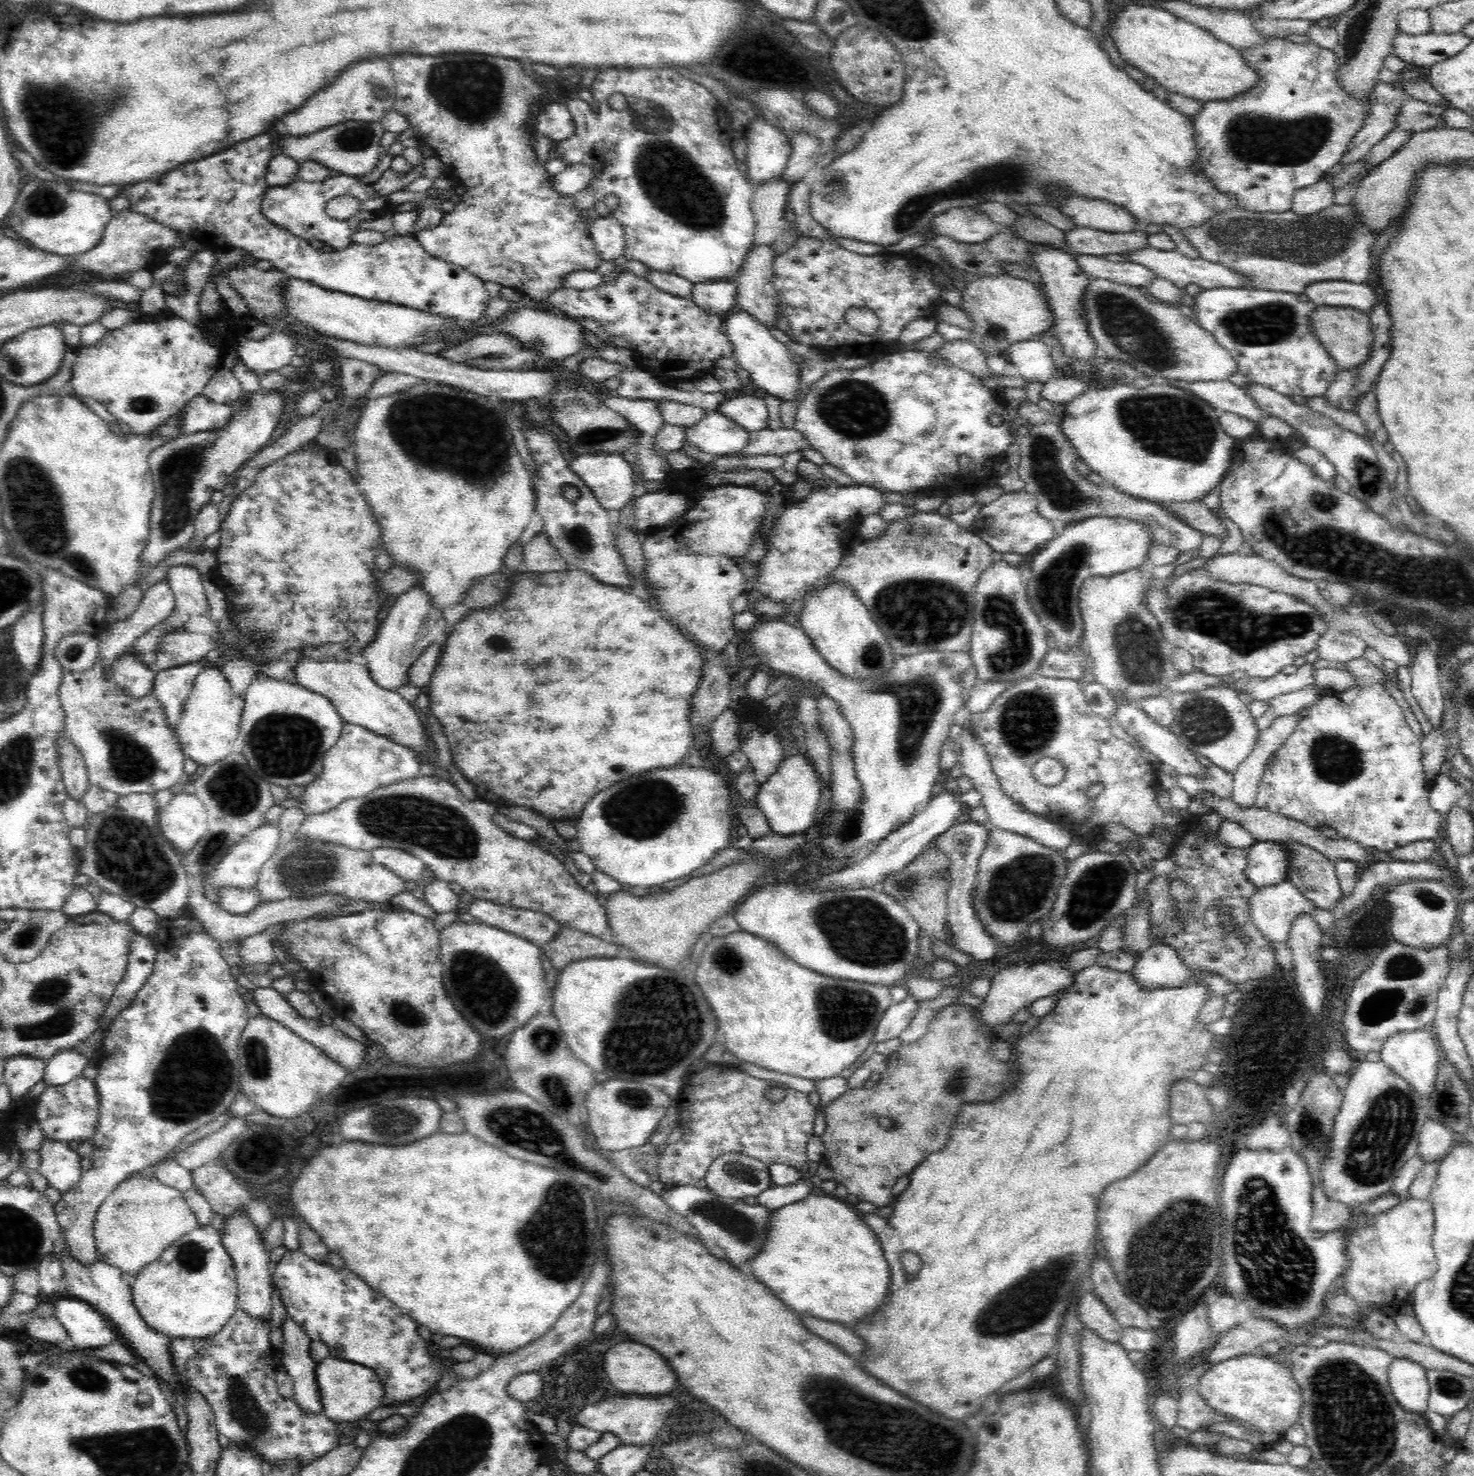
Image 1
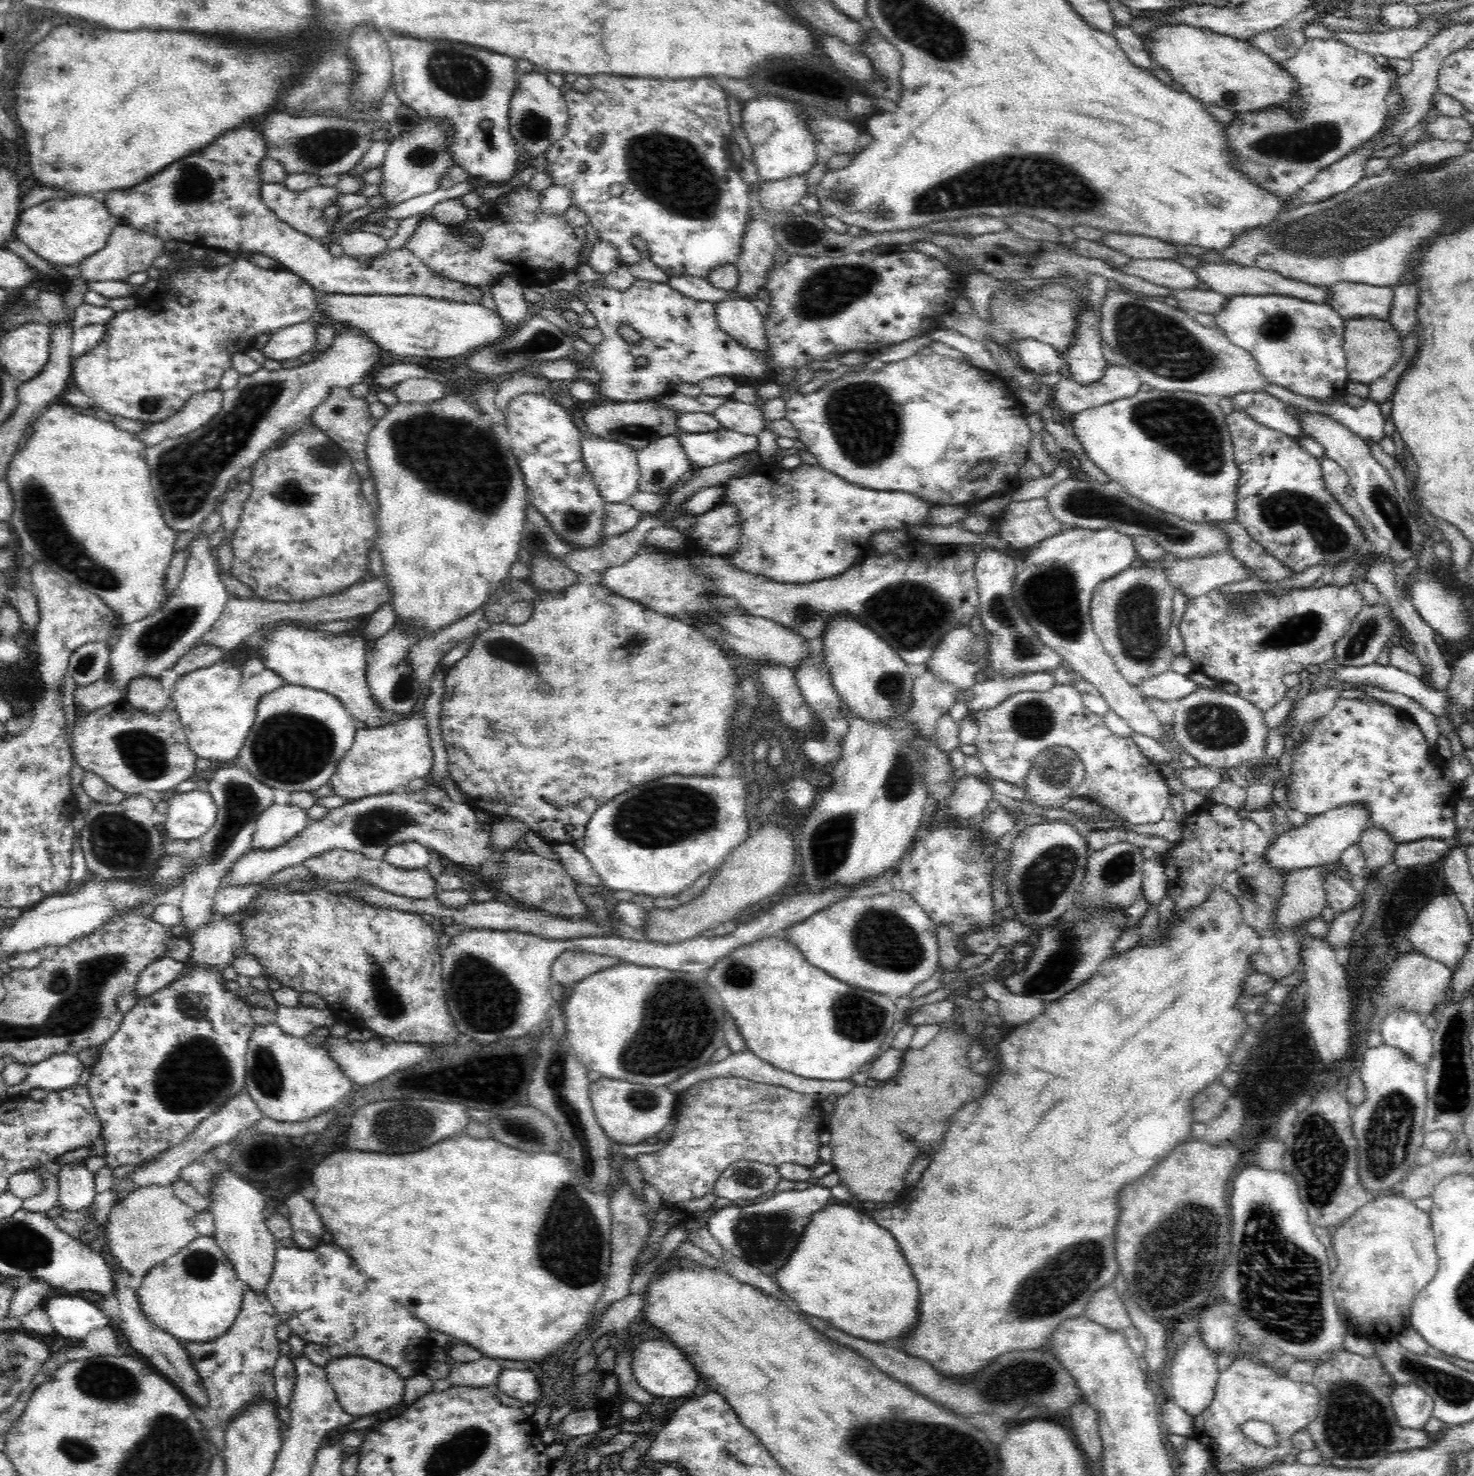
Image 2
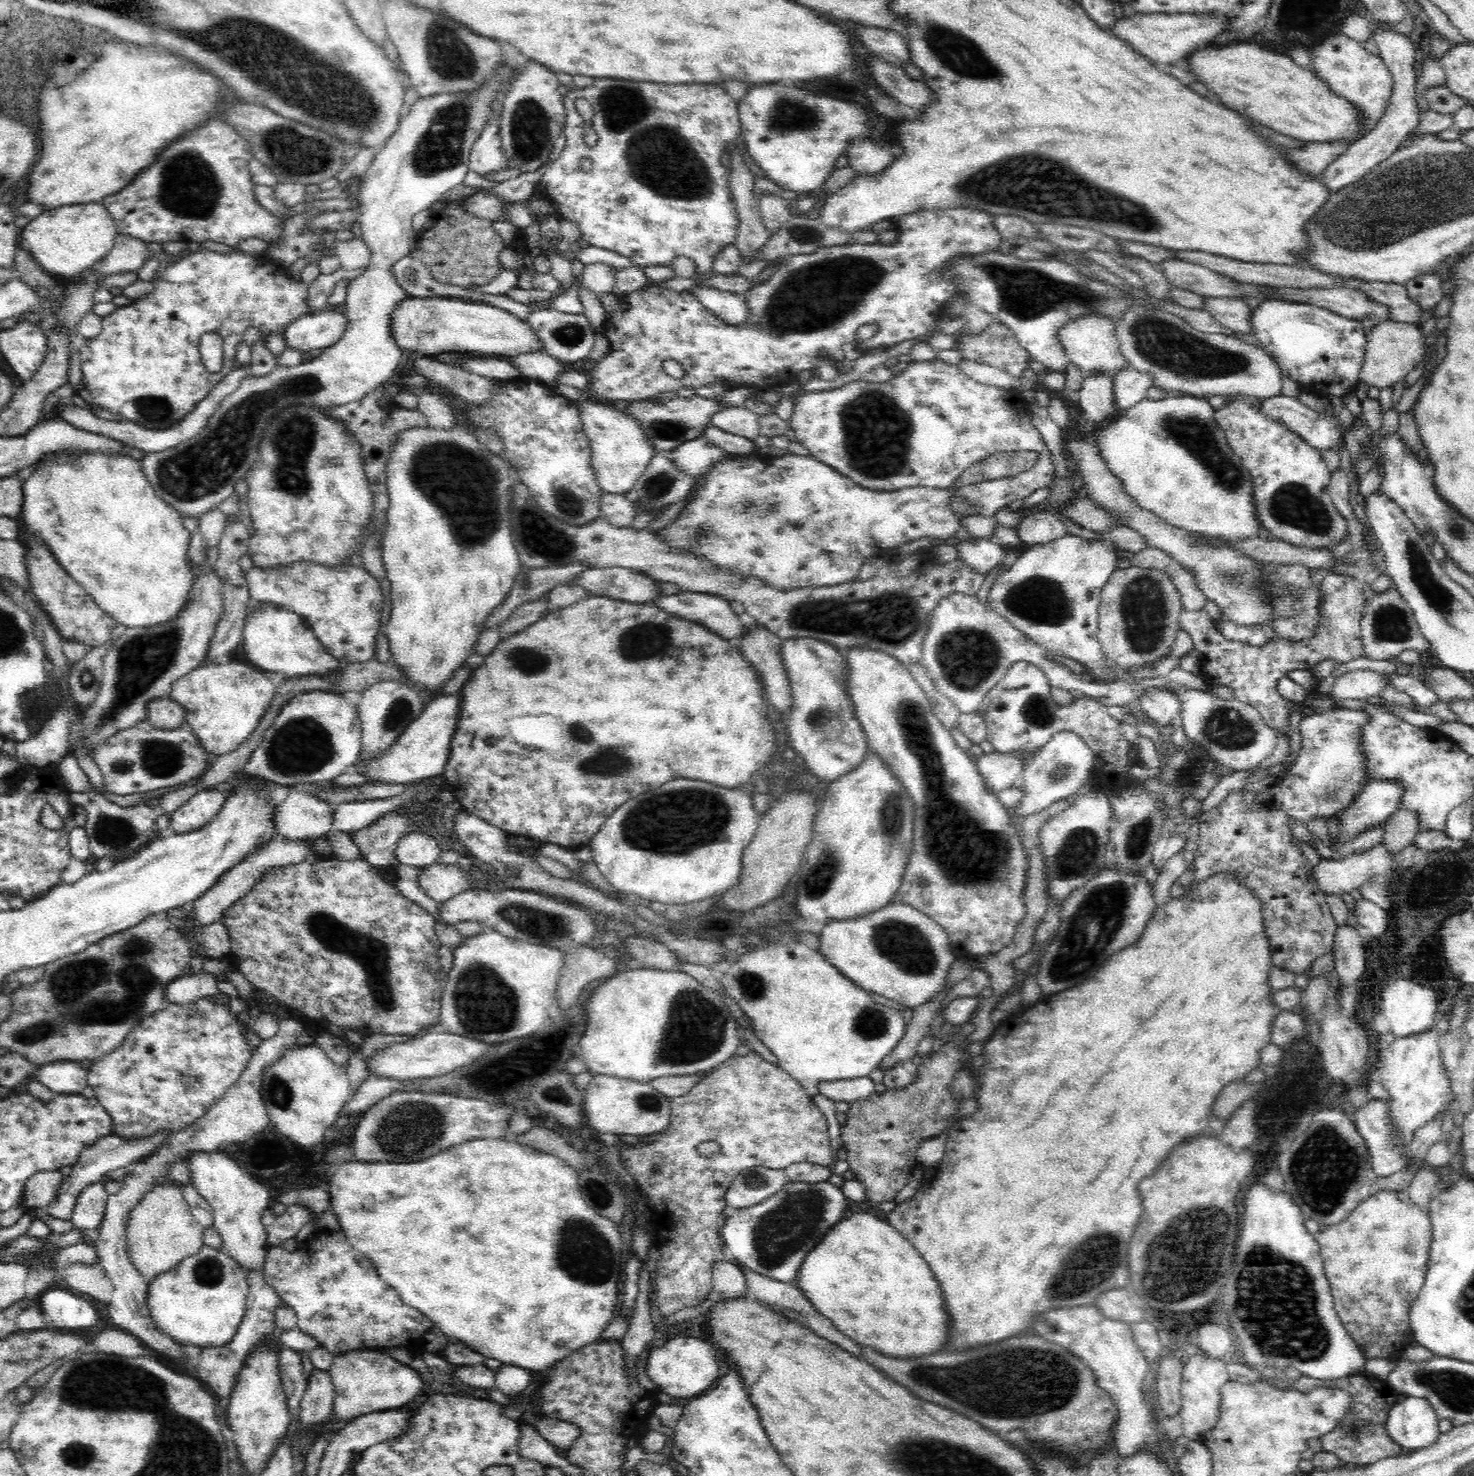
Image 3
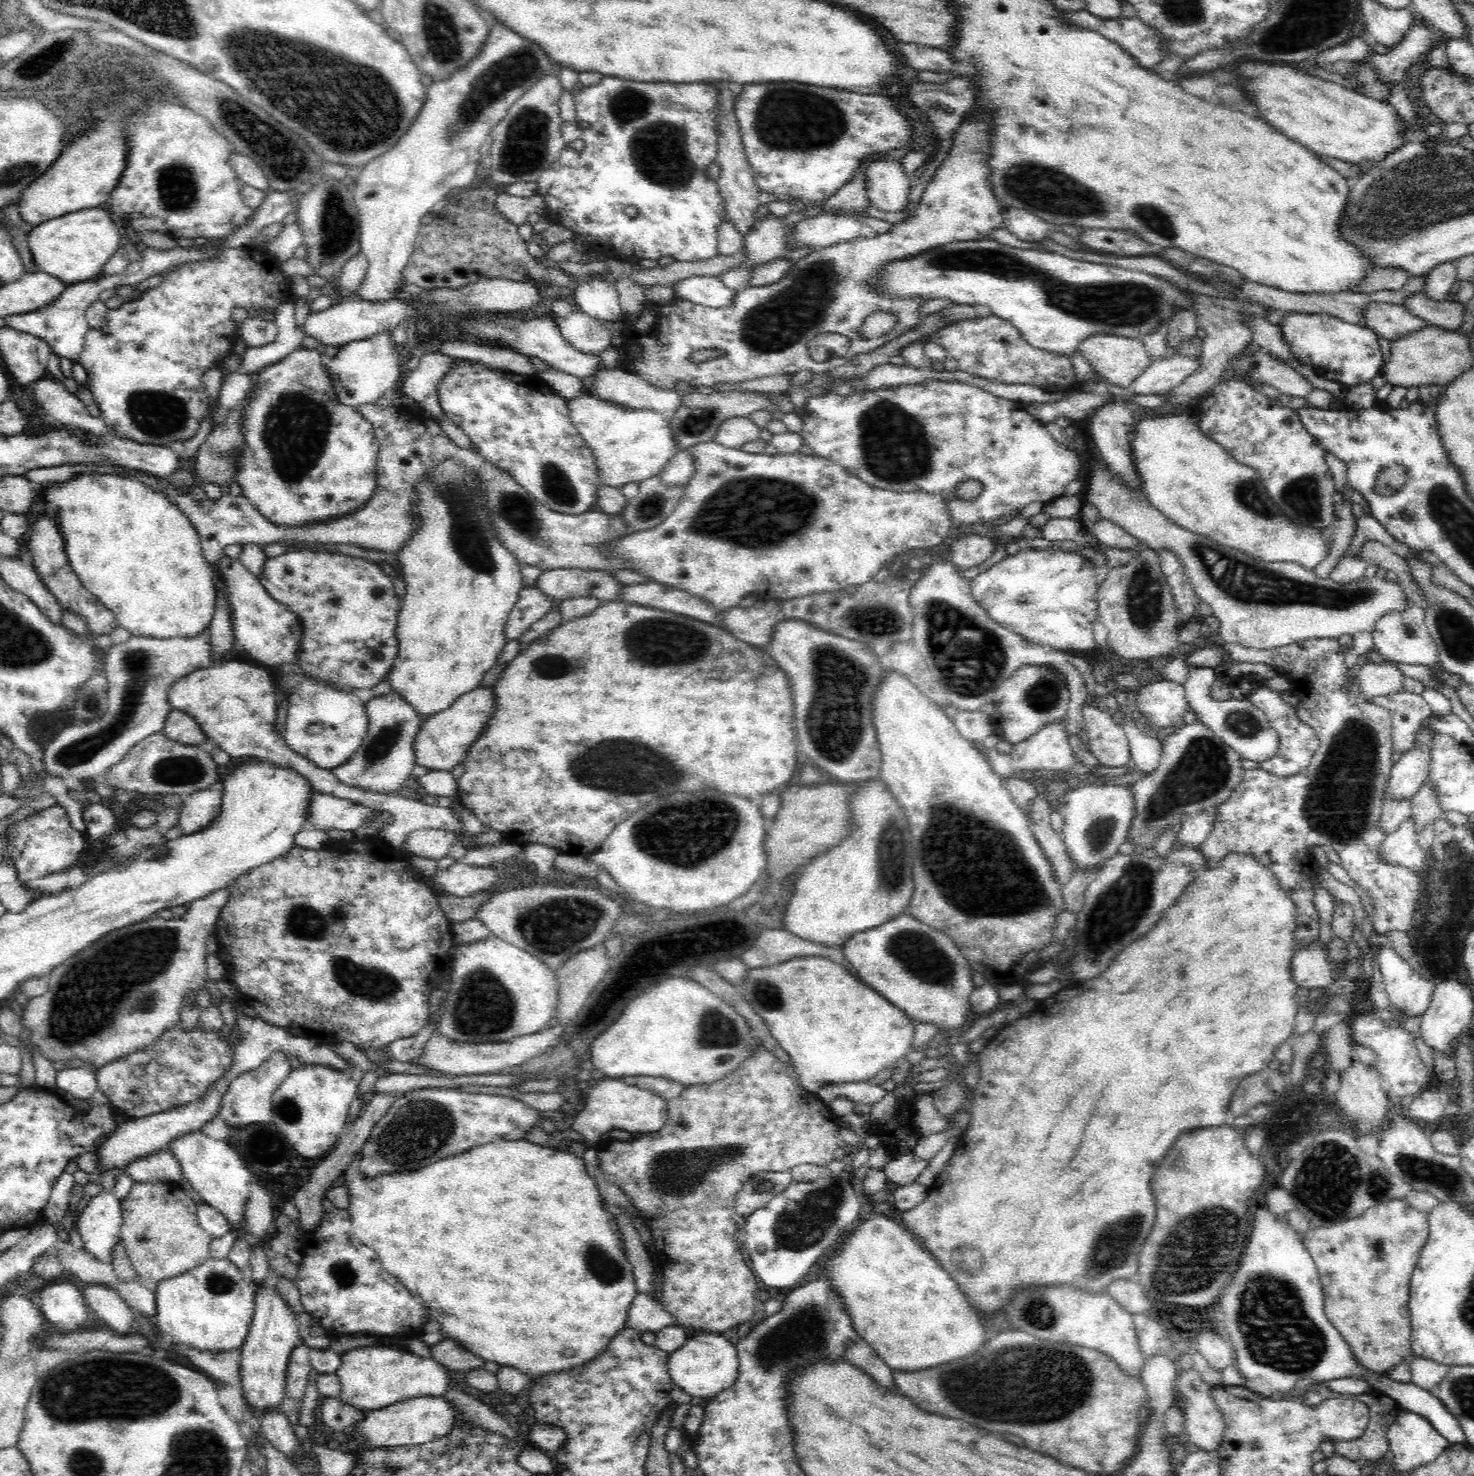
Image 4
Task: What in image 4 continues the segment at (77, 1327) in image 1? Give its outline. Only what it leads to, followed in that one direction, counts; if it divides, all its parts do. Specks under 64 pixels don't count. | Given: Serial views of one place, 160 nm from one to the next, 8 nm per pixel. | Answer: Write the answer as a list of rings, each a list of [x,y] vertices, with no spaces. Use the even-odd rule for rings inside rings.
[[[54,1282],[38,1294],[40,1297],[40,1311],[43,1318],[52,1325],[73,1324],[82,1326],[88,1316],[89,1307],[79,1286],[72,1282]],[[82,1322],[82,1324],[78,1324]]]

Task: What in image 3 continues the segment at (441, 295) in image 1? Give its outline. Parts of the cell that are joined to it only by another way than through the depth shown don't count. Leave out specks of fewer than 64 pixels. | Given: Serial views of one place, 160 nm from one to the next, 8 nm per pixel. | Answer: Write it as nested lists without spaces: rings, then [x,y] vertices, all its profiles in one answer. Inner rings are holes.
[[[211,118],[206,120],[202,126],[198,126],[196,130],[186,133],[183,137],[172,141],[166,148],[159,154],[158,162],[142,169],[137,174],[136,178],[126,185],[122,190],[117,193],[111,194],[101,201],[102,204],[108,209],[108,212],[113,218],[114,224],[116,225],[119,234],[127,234],[128,236],[142,239],[143,241],[165,242],[170,241],[186,241],[186,242],[204,242],[207,240],[214,240],[216,242],[222,242],[228,246],[237,248],[238,243],[246,238],[260,238],[269,243],[270,246],[273,242],[278,242],[282,236],[282,223],[280,219],[272,214],[269,210],[266,210],[256,198],[254,194],[254,184],[250,171],[248,170],[249,160],[253,157],[253,150],[251,149],[250,143],[241,136],[241,134],[234,131],[234,127],[226,125],[226,123],[220,120]]]

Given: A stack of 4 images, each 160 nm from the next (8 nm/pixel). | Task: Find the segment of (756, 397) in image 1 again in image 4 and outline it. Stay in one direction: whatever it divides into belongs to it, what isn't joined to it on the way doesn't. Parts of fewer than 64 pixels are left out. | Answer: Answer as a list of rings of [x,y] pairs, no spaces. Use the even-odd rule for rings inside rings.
[[[738,416],[722,422],[714,440],[722,446],[740,449],[744,444],[760,439],[761,429],[748,417]]]

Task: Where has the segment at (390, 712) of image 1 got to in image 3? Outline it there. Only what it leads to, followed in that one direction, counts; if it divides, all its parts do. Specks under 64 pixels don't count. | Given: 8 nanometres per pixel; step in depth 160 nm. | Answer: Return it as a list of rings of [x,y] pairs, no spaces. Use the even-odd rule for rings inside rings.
[[[250,602],[247,610],[242,640],[246,658],[261,670],[284,672],[290,678],[306,675],[327,675],[346,662],[330,656],[304,619],[294,612],[285,611],[279,605],[267,602]]]

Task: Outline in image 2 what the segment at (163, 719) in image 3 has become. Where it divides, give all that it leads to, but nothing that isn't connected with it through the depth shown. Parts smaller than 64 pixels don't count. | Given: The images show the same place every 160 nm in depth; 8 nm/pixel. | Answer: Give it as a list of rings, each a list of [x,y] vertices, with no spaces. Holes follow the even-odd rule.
[[[140,676],[126,686],[126,702],[138,710],[156,714],[171,707],[172,700],[160,679]]]

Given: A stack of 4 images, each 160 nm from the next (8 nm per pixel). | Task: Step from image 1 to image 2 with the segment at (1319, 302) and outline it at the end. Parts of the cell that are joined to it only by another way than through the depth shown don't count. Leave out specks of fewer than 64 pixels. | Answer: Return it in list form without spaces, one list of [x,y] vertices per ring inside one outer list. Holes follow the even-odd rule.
[[[1338,282],[1328,287],[1332,298],[1328,304],[1345,320],[1378,318],[1389,320],[1394,300],[1391,286],[1372,286],[1361,282]]]

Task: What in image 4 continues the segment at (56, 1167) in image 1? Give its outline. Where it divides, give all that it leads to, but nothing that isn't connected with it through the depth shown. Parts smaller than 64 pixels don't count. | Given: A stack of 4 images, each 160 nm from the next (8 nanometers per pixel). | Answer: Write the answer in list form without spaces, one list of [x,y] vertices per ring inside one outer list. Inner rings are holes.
[[[95,1188],[76,1220],[83,1248],[100,1262],[112,1263],[112,1250],[120,1242],[122,1220],[121,1199],[113,1192]]]

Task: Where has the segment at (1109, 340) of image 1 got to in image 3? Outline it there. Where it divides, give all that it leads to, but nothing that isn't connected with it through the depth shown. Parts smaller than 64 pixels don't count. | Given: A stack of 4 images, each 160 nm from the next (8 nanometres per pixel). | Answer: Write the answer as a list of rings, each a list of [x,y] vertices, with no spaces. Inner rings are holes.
[[[1142,302],[1130,306],[1116,323],[1122,355],[1130,367],[1150,373],[1153,386],[1170,394],[1194,397],[1240,395],[1266,400],[1282,392],[1280,367],[1268,354],[1235,336],[1198,332],[1180,316],[1146,309]]]

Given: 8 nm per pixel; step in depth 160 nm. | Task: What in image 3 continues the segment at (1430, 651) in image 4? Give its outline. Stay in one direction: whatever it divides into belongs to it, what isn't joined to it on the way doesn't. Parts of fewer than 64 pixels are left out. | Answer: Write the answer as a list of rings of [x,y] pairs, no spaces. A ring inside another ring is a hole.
[[[1390,586],[1386,592],[1371,598],[1361,618],[1360,637],[1364,643],[1364,655],[1376,660],[1388,660],[1393,656],[1401,655],[1404,650],[1415,650],[1424,654],[1431,646],[1416,622],[1414,611],[1399,594],[1396,586]]]

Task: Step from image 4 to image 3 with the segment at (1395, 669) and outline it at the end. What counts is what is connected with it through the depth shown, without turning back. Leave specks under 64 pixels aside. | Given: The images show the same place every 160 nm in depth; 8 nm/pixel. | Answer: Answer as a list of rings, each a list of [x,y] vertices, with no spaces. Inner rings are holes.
[[[1355,670],[1336,678],[1331,693],[1326,694],[1330,699],[1364,700],[1370,696],[1381,696],[1388,689],[1388,675],[1374,670]]]

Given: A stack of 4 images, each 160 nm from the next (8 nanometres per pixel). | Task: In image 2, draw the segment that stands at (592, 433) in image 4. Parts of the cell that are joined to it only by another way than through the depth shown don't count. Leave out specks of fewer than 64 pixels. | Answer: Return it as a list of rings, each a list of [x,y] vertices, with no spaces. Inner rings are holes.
[[[583,431],[582,459],[586,468],[592,473],[592,478],[603,495],[605,502],[624,503],[624,500],[632,496],[638,490],[640,469],[638,454],[630,445],[610,439],[604,439],[598,435],[590,435]]]

